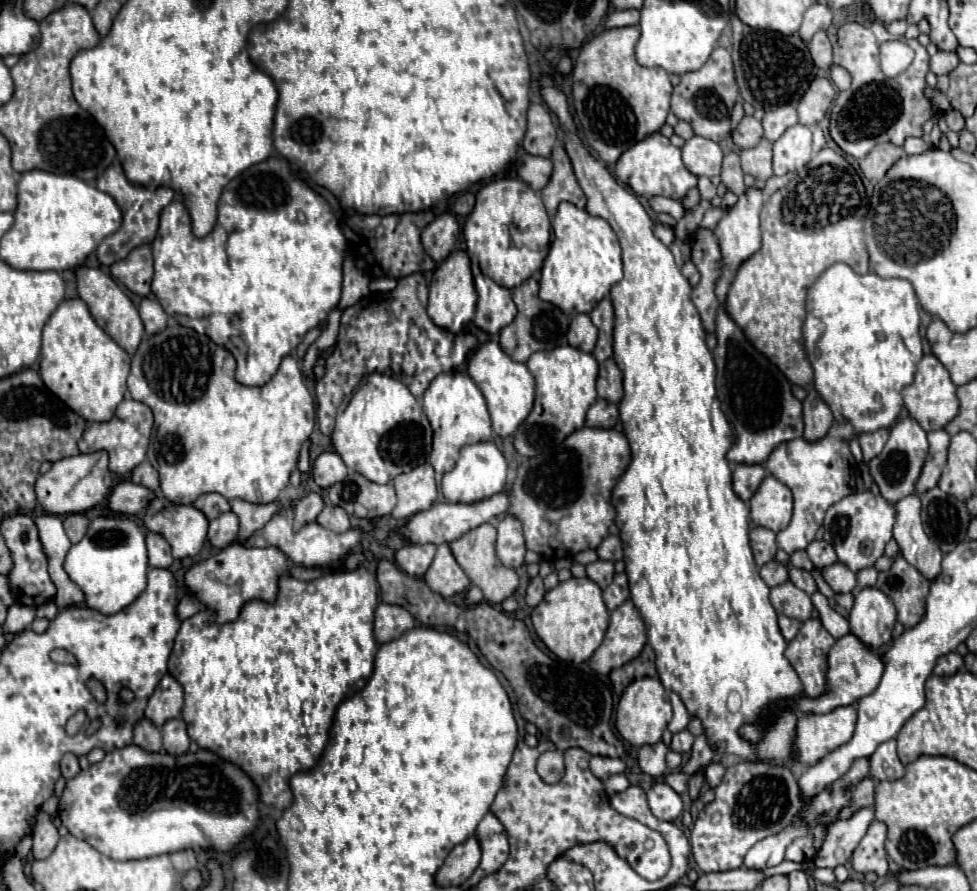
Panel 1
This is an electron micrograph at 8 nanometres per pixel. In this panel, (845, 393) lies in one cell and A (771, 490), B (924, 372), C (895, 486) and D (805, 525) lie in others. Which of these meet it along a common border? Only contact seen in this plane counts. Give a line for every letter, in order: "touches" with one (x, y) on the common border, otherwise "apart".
A: apart
B: touches (909, 383)
C: touches (895, 422)
D: touches (849, 422)

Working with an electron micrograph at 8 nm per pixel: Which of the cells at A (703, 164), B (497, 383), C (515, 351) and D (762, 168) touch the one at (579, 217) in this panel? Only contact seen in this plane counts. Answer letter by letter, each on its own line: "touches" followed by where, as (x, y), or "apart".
A: apart
B: apart
C: touches (550, 303)
D: apart

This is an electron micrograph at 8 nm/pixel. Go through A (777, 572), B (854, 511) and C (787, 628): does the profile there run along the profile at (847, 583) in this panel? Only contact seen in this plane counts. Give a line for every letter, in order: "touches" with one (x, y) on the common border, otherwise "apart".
A: apart
B: touches (846, 566)
C: apart

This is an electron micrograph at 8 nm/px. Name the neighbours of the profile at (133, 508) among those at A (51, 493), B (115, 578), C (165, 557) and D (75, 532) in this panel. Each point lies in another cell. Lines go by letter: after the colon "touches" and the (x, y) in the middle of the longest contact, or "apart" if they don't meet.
A: touches (110, 490)
B: touches (126, 516)
C: apart
D: apart

